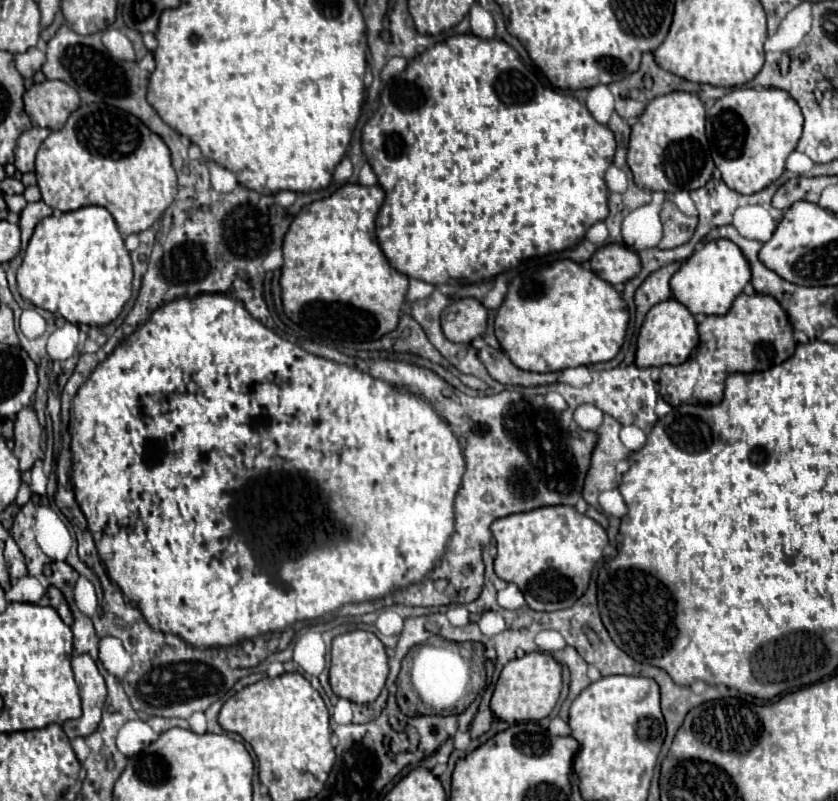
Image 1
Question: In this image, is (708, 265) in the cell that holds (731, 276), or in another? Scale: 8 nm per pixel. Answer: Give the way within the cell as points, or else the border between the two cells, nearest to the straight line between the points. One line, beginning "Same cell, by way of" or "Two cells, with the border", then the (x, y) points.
Same cell, by way of (714, 261)

